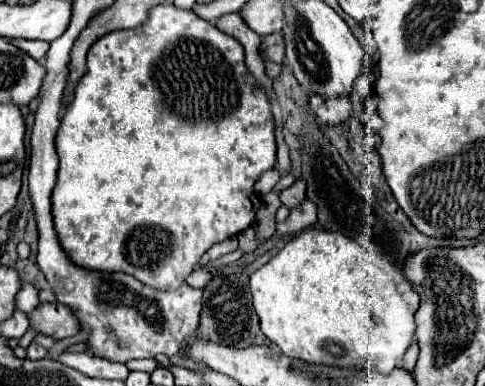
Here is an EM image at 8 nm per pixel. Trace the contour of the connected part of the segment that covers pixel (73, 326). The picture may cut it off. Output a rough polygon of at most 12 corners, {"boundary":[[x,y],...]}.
{"boundary":[[59,302],[29,314],[31,328],[57,340],[83,328],[73,310]]}

